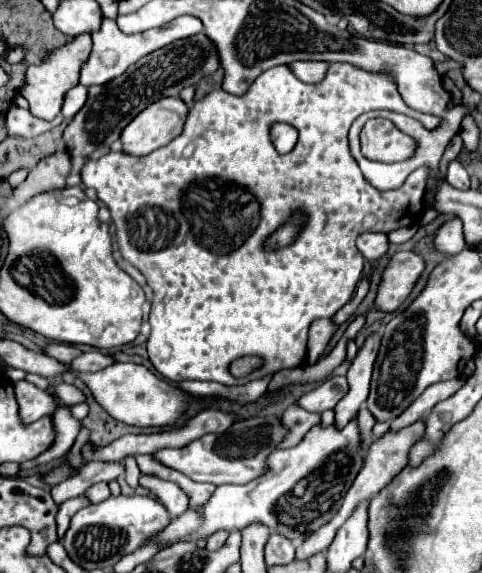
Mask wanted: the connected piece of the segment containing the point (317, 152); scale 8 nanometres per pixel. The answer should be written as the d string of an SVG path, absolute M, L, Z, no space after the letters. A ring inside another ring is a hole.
M330 63L326 77L320 83L308 85L294 77L286 65L278 65L264 71L242 97L220 89L210 91L202 101L196 101L184 131L166 147L144 157L110 151L100 159L88 159L84 163L80 171L82 183L96 189L98 199L108 205L116 227L118 249L137 269L127 272L142 288L146 282L154 291L148 319L152 331L146 347L152 365L164 379L176 383L188 379L216 381L232 387L280 369L298 367L306 357L308 325L318 317L332 317L344 307L360 281L364 257L356 251L356 235L364 231L390 233L412 225L416 217L420 219L424 211L422 197L428 169L420 167L412 171L400 189L378 191L362 177L360 167L350 153L348 129L360 113L372 109L404 113L418 119L428 129L438 125L434 115L410 109L388 75L368 75L348 63ZM274 121L290 123L300 133L296 147L288 155L276 153L270 141L270 125ZM296 209L306 211L310 217L298 241L280 251L264 251L260 247L262 241ZM250 355L260 357L264 361L262 367L246 377L234 377L230 373L232 361Z

